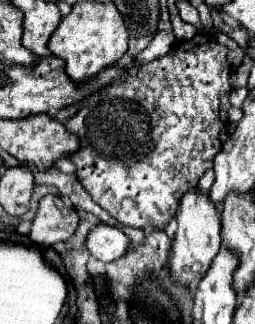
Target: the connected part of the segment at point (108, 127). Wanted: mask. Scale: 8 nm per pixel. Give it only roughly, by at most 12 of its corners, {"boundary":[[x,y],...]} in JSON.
{"boundary":[[197,33],[67,123],[77,179],[163,227],[213,167],[227,47]]}

